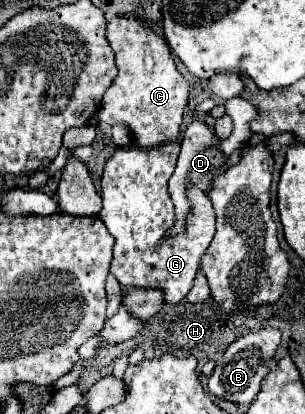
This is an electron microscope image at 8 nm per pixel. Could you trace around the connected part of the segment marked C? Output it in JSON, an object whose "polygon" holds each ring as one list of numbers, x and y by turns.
{"polygon":[[118,16,110,20,106,38,116,54,118,76,104,94,98,118,106,124,128,126,136,146,160,146,178,140,190,86,178,72,166,40,158,36,144,18,140,20,134,16]]}

